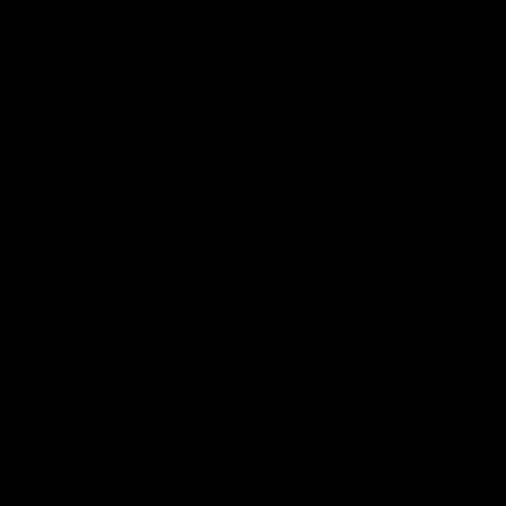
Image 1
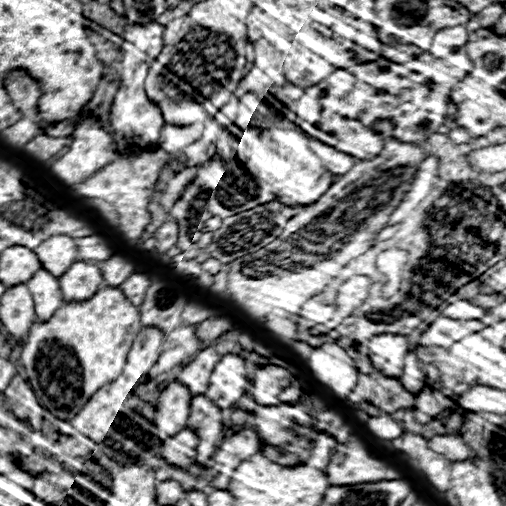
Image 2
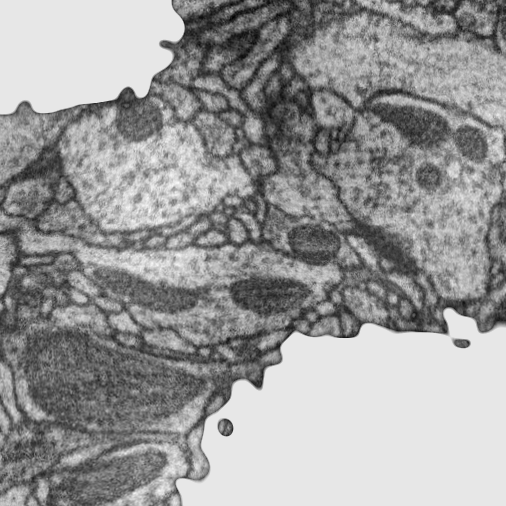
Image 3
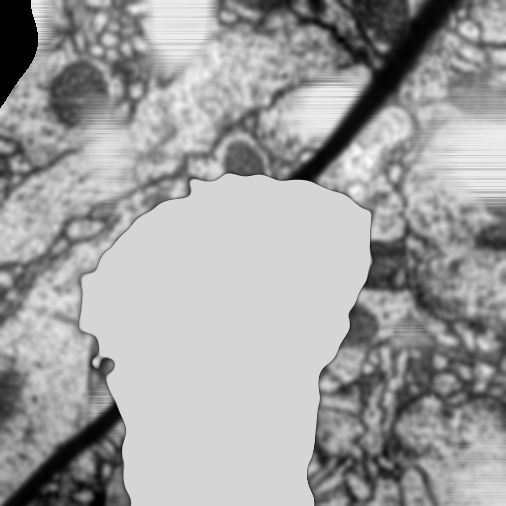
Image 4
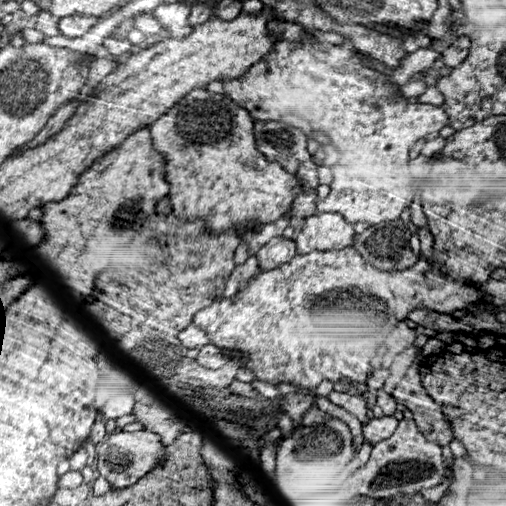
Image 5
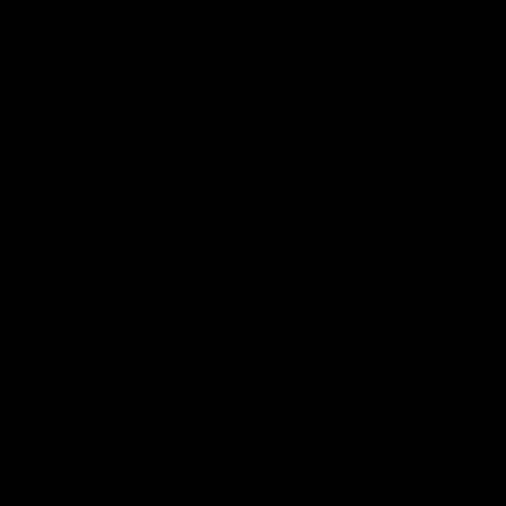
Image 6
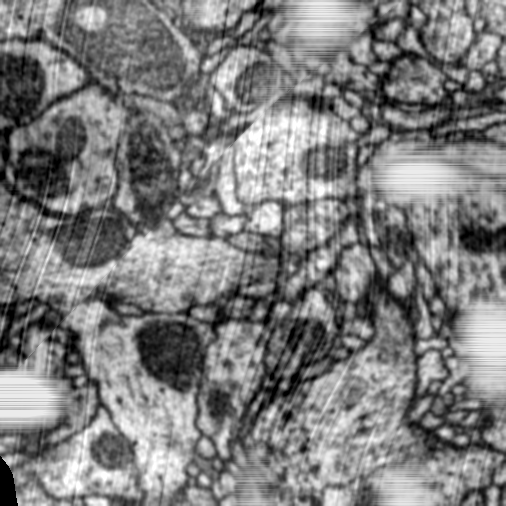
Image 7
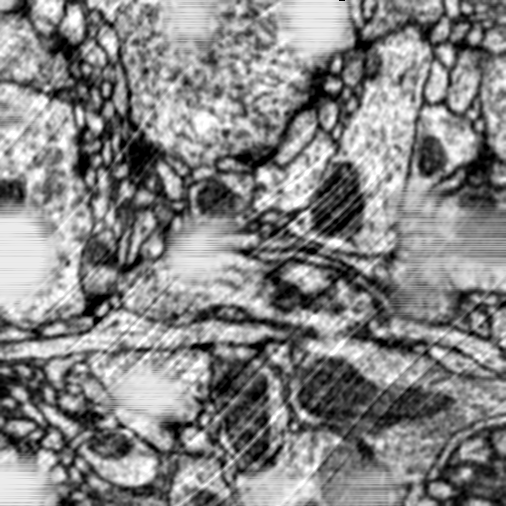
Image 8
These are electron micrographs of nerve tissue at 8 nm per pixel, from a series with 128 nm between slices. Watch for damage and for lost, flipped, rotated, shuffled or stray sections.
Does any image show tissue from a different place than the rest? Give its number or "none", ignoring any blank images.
2

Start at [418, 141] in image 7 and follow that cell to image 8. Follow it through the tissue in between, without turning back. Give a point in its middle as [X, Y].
[77, 325]

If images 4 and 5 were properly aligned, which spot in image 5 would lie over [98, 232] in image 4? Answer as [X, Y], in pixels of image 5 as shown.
[47, 236]

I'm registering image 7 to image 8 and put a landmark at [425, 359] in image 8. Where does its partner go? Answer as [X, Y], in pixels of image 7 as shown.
[0, 297]

